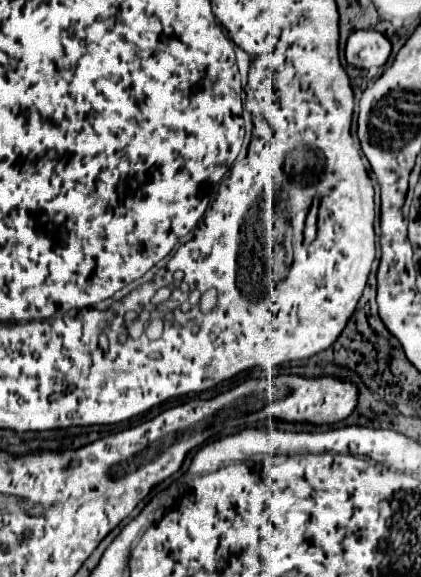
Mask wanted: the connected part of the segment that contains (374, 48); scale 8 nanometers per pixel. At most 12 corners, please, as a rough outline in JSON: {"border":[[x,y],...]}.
{"border":[[356,30],[346,42],[346,62],[384,66],[390,42],[376,30]]}

